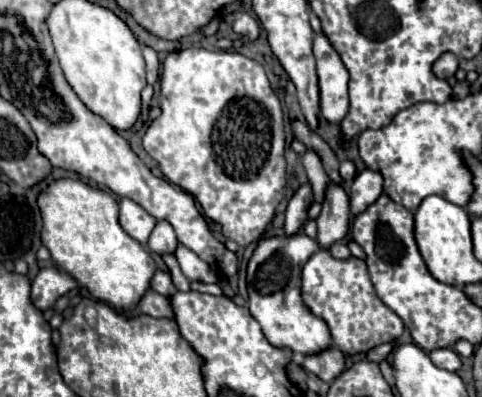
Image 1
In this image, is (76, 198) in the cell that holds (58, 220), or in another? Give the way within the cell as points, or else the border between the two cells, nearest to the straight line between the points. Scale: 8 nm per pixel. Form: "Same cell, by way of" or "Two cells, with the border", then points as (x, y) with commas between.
Same cell, by way of (68, 208)

